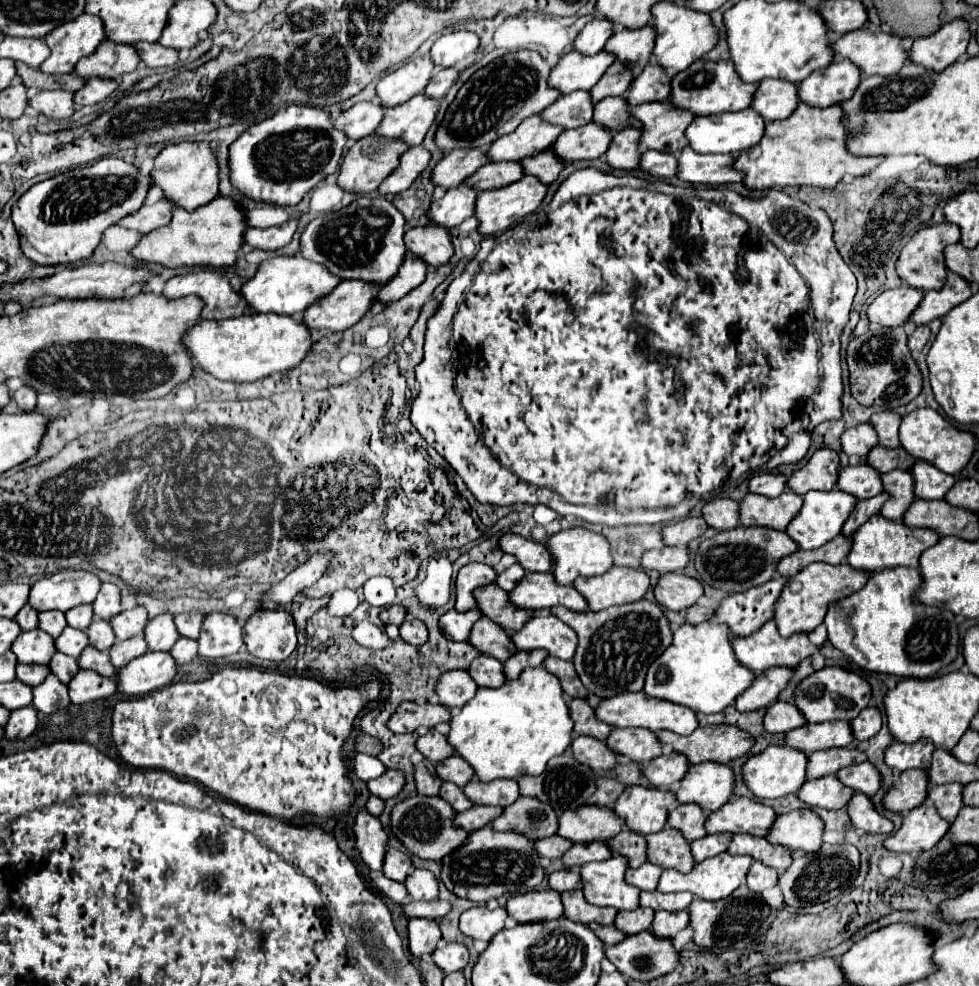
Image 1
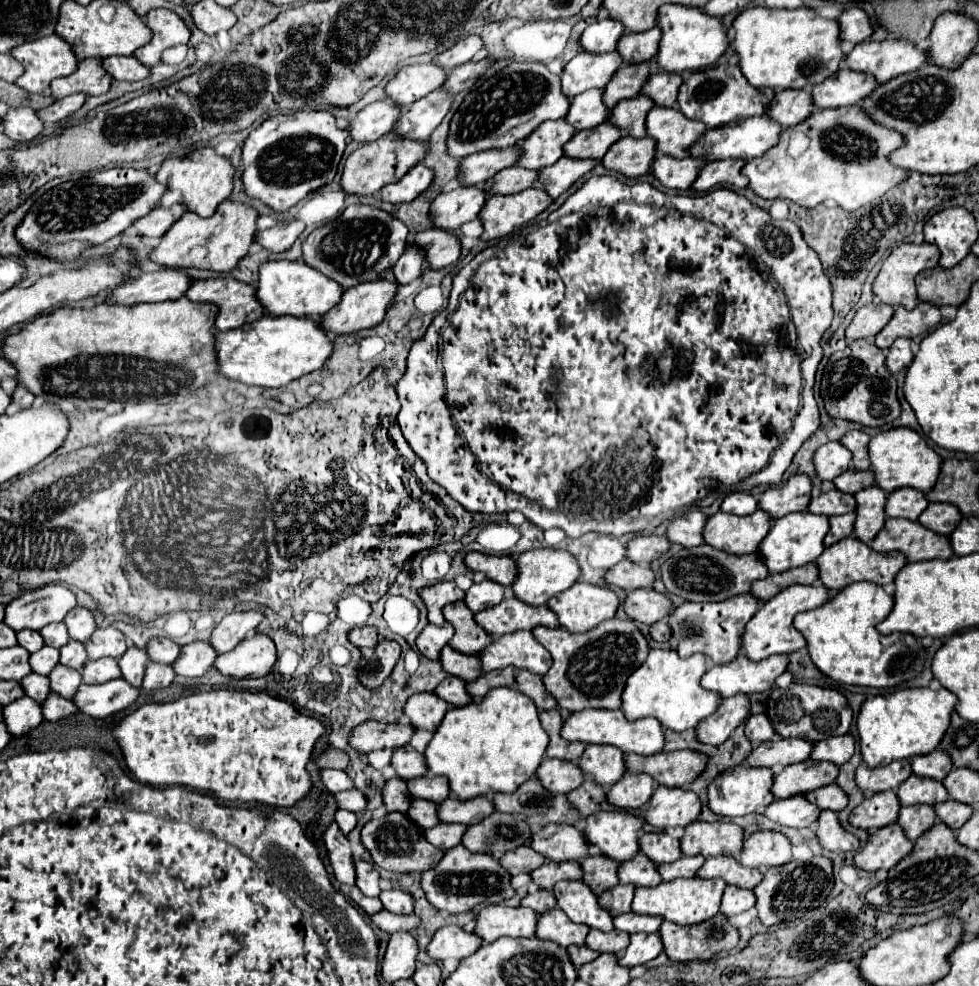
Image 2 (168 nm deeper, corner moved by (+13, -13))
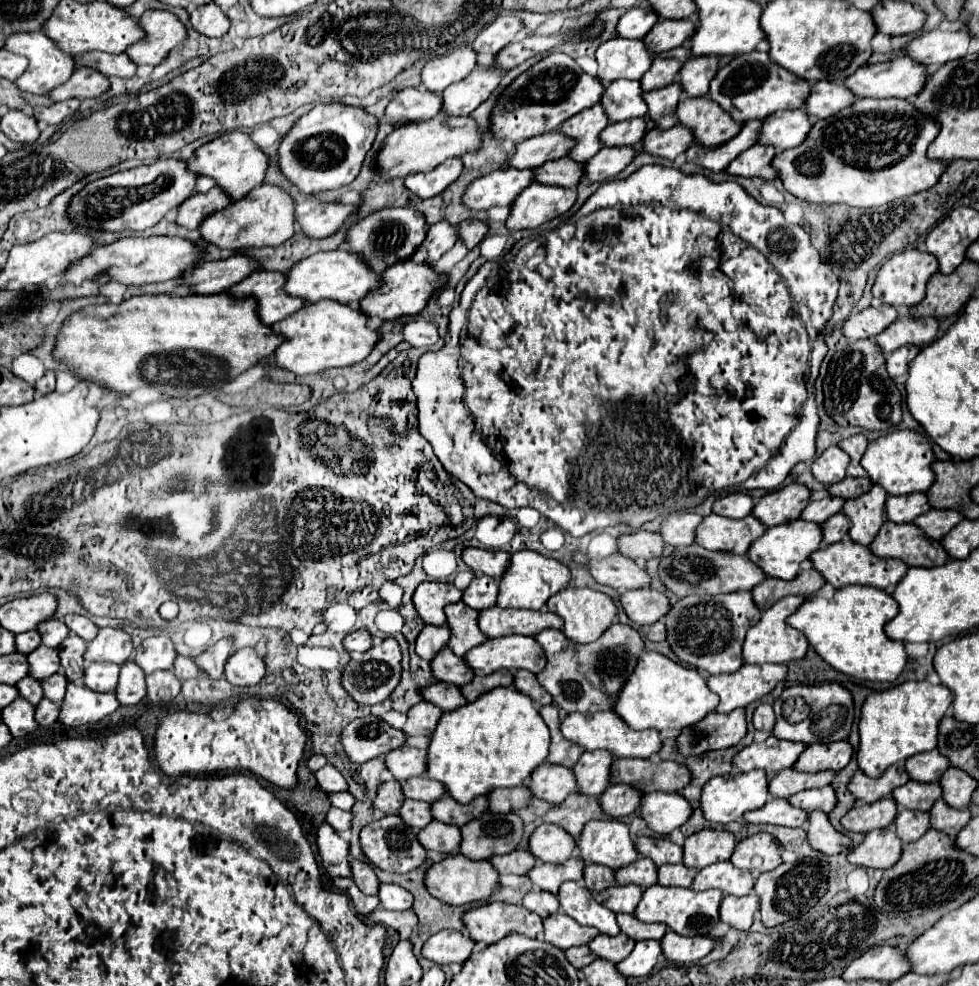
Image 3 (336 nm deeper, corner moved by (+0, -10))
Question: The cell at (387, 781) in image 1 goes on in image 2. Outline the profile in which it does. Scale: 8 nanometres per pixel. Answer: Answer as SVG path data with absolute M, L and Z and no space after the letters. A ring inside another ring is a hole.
M346 790L346 792L338 792L336 794L336 802L340 808L350 810L350 812L360 812L368 806L368 798L360 792L360 790Z

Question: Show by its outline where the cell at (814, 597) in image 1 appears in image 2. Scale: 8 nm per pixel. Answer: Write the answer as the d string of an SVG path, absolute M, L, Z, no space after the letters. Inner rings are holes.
M792 584L774 598L766 600L758 614L748 622L746 634L742 636L742 652L752 660L762 660L772 654L792 654L806 646L806 638L794 628L794 616L804 610L818 608L830 600L830 590L822 584Z

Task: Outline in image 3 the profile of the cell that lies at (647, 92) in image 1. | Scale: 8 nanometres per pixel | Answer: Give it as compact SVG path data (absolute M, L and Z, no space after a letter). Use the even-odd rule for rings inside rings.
M693 57L689 59L681 73L679 83L687 97L703 97L709 93L709 83L719 71L719 59L713 57Z

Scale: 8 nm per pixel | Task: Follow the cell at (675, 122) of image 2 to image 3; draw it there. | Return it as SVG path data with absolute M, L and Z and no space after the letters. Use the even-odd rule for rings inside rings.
M683 97L677 107L681 125L693 129L695 141L703 147L715 147L733 139L743 125L719 107L719 103L705 97Z

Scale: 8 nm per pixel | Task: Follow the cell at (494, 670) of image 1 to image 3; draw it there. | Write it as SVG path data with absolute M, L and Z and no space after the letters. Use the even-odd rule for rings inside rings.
M433 683L423 691L423 699L427 703L433 703L435 707L443 709L443 711L453 711L457 707L461 707L463 695L459 691L459 687L451 687L447 683Z

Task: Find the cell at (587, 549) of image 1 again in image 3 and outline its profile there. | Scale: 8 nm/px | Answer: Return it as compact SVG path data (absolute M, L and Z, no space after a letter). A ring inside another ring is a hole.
M519 551L511 555L509 567L501 575L497 607L513 607L513 609L541 609L551 595L567 587L569 569L557 559L549 559L535 551Z

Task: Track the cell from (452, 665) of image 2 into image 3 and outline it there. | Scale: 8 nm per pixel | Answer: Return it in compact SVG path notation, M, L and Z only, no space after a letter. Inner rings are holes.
M447 647L441 649L431 661L431 673L435 681L457 685L457 687L463 687L467 681L473 679L473 671L463 663L461 657L457 657Z

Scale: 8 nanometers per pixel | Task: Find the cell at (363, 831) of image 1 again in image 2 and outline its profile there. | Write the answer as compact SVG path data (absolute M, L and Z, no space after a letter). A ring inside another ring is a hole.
M332 822L326 828L324 844L328 848L328 858L334 868L334 878L342 884L356 884L356 870L354 870L352 850L350 850L350 840L338 828L336 822Z

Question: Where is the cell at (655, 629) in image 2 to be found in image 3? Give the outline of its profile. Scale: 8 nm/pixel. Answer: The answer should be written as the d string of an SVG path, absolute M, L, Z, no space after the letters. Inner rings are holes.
M659 619L659 621L655 621L651 627L649 627L649 631L647 631L647 639L649 641L665 641L665 621L663 619Z

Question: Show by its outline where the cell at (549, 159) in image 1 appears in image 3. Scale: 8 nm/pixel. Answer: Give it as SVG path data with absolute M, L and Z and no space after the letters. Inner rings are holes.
M603 147L595 157L585 163L587 181L605 181L607 177L619 175L637 155L635 147Z

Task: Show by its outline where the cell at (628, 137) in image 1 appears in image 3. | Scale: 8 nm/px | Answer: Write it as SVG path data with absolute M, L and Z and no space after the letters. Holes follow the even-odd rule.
M675 125L671 129L655 127L645 135L641 149L673 161L677 155L681 155L689 149L693 139L695 139L693 131L687 129L685 125Z

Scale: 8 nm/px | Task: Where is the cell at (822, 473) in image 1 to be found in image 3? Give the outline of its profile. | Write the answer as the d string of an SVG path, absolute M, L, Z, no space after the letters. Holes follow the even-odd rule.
M791 483L785 489L771 491L759 499L759 503L753 507L753 517L759 519L765 527L781 525L787 521L795 521L799 517L799 511L809 503L809 489Z

